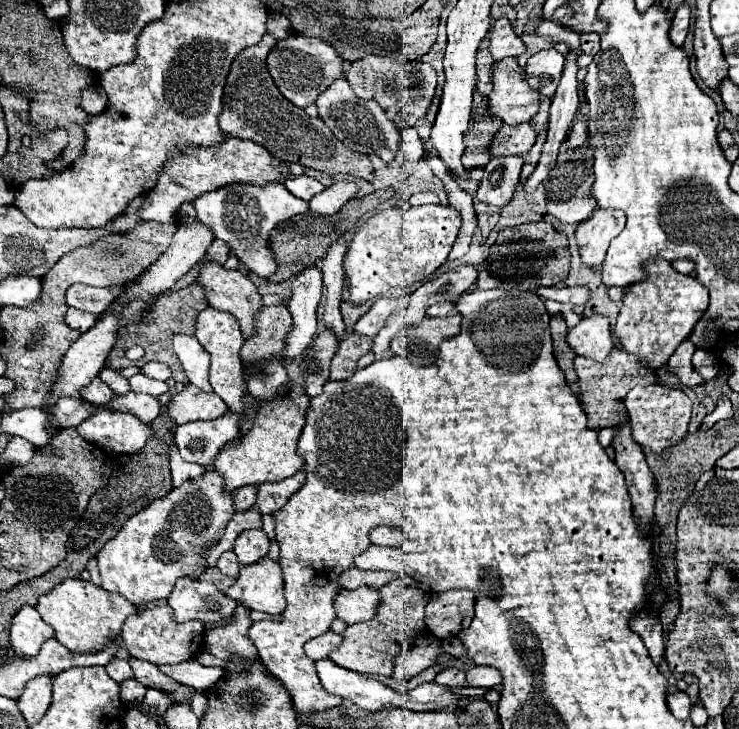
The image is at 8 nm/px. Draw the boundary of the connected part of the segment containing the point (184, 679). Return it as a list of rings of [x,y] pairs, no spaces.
[[[196,659],[175,665],[161,665],[158,668],[165,675],[196,691],[209,689],[220,677],[218,667],[204,667]]]

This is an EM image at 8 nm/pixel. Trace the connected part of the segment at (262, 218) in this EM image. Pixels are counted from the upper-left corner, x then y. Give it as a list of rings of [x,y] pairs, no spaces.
[[[268,181],[264,185],[232,183],[196,199],[196,219],[210,225],[216,239],[226,241],[234,249],[244,271],[252,277],[270,277],[276,271],[276,263],[268,251],[270,231],[280,221],[306,211],[308,203],[294,197],[280,181]]]

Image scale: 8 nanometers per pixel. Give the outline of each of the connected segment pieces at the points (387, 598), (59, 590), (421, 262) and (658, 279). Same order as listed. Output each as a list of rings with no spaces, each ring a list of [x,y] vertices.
[[[400,577],[382,585],[378,593],[380,593],[380,603],[376,607],[376,615],[366,623],[356,623],[346,627],[340,647],[330,653],[330,659],[336,665],[342,665],[362,675],[366,673],[392,675],[396,655],[416,645],[416,639],[426,631],[424,607],[430,599],[428,593],[424,593],[418,587],[406,585]]]
[[[68,579],[60,583],[50,593],[38,599],[36,609],[42,615],[42,619],[54,627],[54,637],[64,647],[76,653],[90,653],[106,647],[112,637],[120,635],[126,617],[138,613],[136,605],[132,605],[122,595],[108,593],[106,589],[94,585],[92,581],[82,581],[82,579]]]
[[[422,205],[402,211],[400,207],[378,209],[356,227],[354,239],[344,255],[350,303],[362,305],[392,287],[408,287],[432,275],[448,257],[458,235],[462,217],[454,207]]]
[[[650,259],[646,263],[646,279],[630,285],[630,291],[622,299],[616,335],[622,347],[638,355],[646,367],[660,369],[668,363],[680,341],[690,335],[706,307],[708,291],[694,277],[674,271],[666,259]]]

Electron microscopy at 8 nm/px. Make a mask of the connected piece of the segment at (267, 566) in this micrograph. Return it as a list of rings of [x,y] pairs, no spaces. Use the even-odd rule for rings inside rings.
[[[262,557],[252,565],[244,565],[226,595],[238,603],[244,603],[248,609],[280,615],[286,609],[280,561]]]

